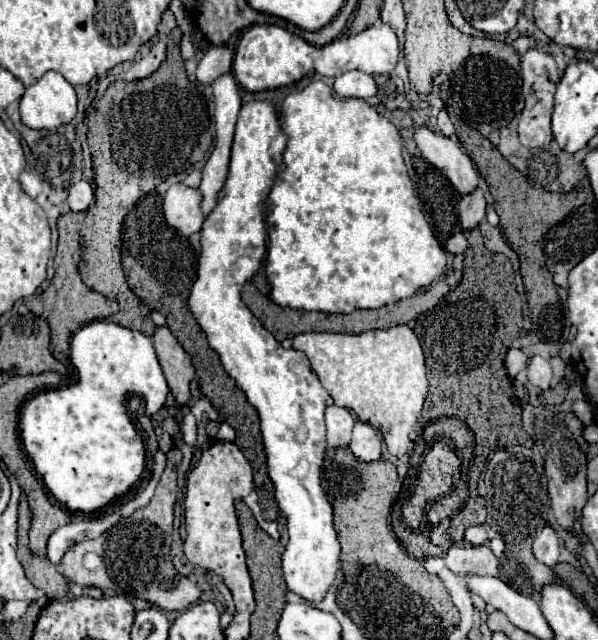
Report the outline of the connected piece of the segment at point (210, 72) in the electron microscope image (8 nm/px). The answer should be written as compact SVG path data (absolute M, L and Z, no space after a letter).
M209 45L197 67L199 81L213 81L221 73L231 71L231 51L225 45Z

